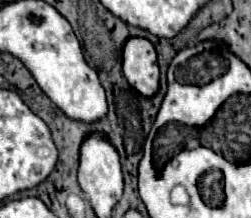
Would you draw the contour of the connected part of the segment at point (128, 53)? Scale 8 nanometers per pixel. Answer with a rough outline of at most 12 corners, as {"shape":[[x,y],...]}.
{"shape":[[127,38],[123,74],[143,96],[159,90],[157,52]]}

